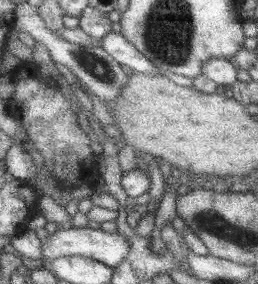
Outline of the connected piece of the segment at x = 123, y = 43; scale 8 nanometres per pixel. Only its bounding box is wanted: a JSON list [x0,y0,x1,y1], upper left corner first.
[101,32,159,75]

